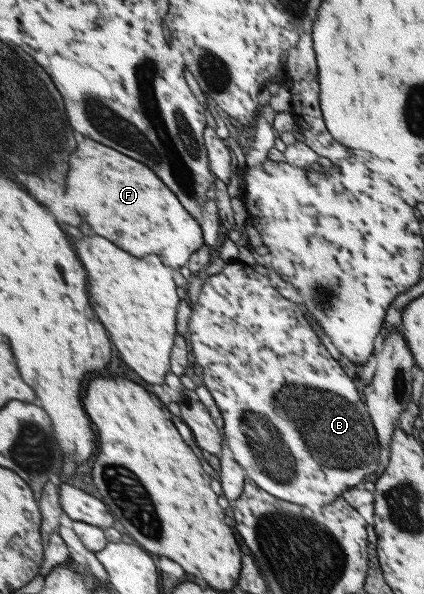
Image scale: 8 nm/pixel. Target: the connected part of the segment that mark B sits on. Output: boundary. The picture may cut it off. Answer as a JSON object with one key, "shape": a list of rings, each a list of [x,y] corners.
{"shape":[[[231,261],[227,262],[222,273],[211,276],[205,282],[199,301],[196,305],[193,305],[192,311],[188,335],[191,337],[196,363],[204,369],[202,377],[205,385],[213,392],[221,408],[221,413],[225,416],[225,429],[223,431],[225,432],[226,446],[232,451],[235,461],[246,471],[246,475],[253,479],[261,489],[279,497],[279,499],[283,499],[283,501],[289,501],[292,505],[307,507],[315,513],[321,513],[323,507],[330,507],[332,501],[342,497],[344,491],[357,487],[357,483],[361,483],[365,475],[375,474],[377,467],[380,466],[379,443],[377,443],[377,435],[375,435],[375,429],[373,429],[374,423],[371,423],[370,413],[367,413],[367,405],[363,405],[363,401],[359,399],[359,393],[357,393],[351,377],[329,355],[325,345],[319,341],[319,337],[315,335],[315,331],[307,323],[305,305],[297,305],[293,301],[283,299],[275,291],[275,288],[271,287],[269,279],[263,277],[263,275],[257,275],[251,269],[251,265],[245,265],[245,261]]]}

